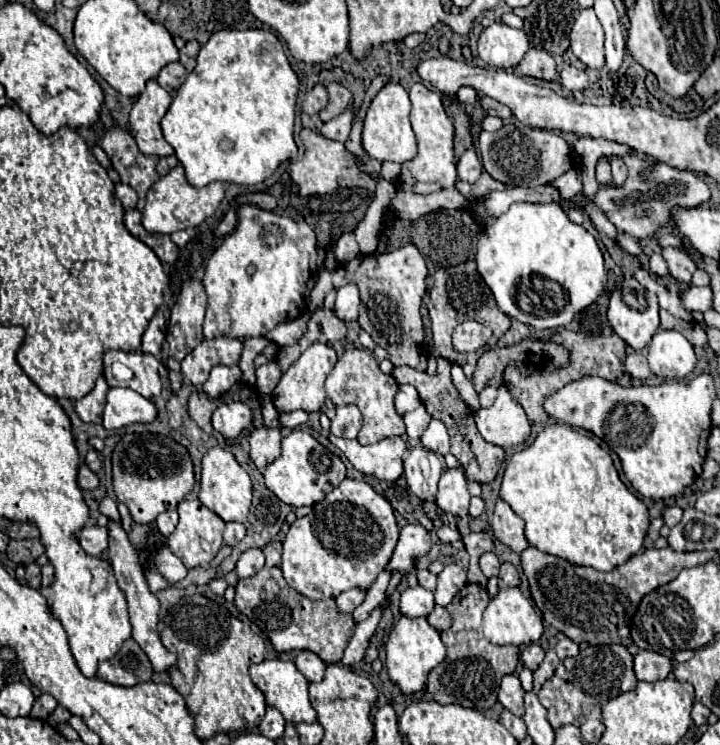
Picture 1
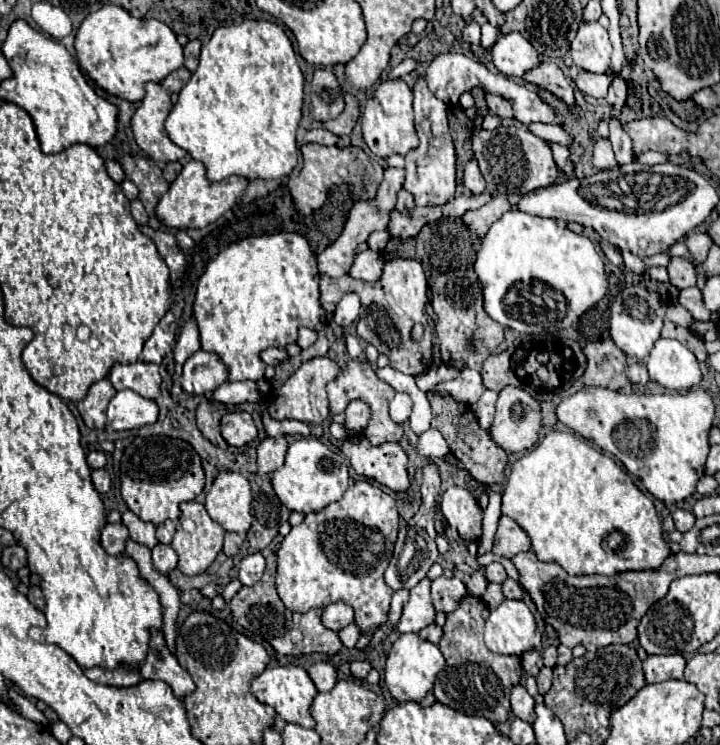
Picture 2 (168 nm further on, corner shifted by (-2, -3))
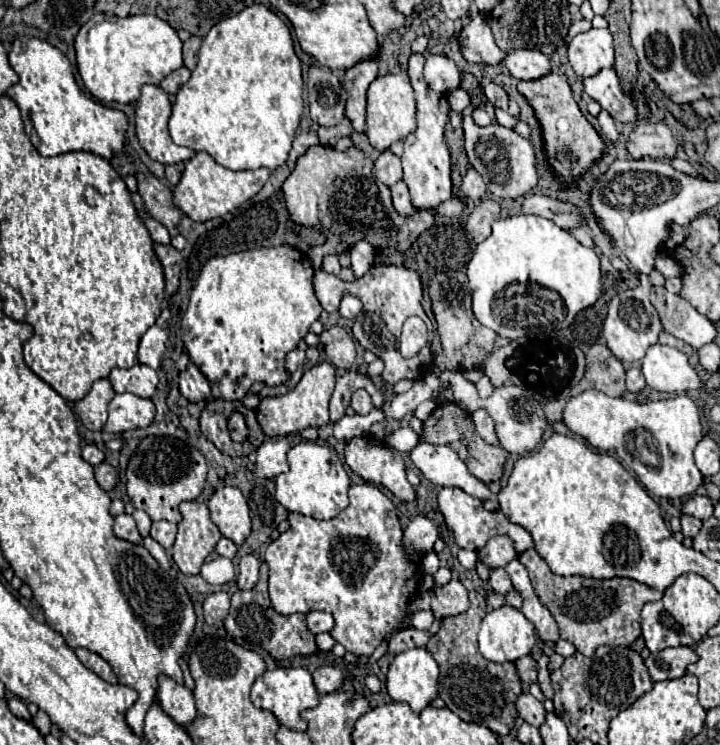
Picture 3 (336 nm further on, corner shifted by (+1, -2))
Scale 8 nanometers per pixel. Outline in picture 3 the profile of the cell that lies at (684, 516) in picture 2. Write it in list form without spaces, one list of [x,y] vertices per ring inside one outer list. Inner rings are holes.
[[[682,515],[680,517],[680,523],[682,523],[682,535],[684,537],[694,537],[700,531],[700,525],[702,525],[700,519],[688,517],[688,515]]]

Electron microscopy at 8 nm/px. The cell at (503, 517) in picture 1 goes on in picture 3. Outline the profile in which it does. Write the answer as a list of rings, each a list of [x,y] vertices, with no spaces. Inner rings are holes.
[[[496,535],[492,537],[486,547],[480,551],[480,559],[486,563],[486,567],[506,567],[512,559],[516,559],[518,553],[512,545],[512,539],[508,535]]]

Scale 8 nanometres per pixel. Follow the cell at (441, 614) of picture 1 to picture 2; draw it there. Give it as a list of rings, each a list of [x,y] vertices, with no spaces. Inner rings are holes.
[[[431,624],[431,626],[423,628],[423,630],[419,630],[419,636],[421,636],[423,640],[429,640],[429,642],[433,642],[433,644],[439,644],[439,640],[441,640],[441,636],[443,636],[443,628],[437,626],[437,624]]]

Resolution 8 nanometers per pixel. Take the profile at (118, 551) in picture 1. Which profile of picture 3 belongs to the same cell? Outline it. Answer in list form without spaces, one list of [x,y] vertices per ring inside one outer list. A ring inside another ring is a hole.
[[[160,675],[158,701],[164,713],[168,713],[182,727],[186,727],[196,717],[196,705],[194,705],[192,691],[186,689],[186,685],[172,681],[172,677]]]

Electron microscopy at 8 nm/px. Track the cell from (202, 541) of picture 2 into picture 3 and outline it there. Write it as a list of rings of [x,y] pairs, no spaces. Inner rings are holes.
[[[198,501],[180,505],[182,521],[178,523],[176,543],[172,547],[172,559],[184,575],[200,573],[204,559],[214,551],[220,541],[218,527],[210,521],[208,507]]]

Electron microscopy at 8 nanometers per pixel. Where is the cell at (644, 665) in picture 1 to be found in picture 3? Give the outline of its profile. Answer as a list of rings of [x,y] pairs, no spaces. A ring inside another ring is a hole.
[[[668,647],[660,653],[652,653],[644,663],[650,671],[650,679],[662,681],[662,679],[678,679],[686,673],[686,667],[694,663],[698,657],[694,649],[690,647]]]

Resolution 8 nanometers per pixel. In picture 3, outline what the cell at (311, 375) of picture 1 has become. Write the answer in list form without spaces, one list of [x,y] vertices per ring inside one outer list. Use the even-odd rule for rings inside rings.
[[[318,363],[312,369],[304,371],[302,379],[298,381],[298,385],[288,391],[286,395],[278,395],[278,397],[266,397],[260,401],[258,405],[258,423],[262,427],[262,431],[270,437],[274,435],[290,435],[290,433],[298,433],[306,427],[324,427],[328,425],[328,401],[330,395],[334,391],[334,381],[336,381],[336,369],[332,363]]]

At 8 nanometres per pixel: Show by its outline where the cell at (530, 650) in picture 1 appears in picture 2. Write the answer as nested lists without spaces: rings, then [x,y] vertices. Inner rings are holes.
[[[529,650],[521,656],[521,666],[525,670],[525,674],[529,676],[537,676],[539,670],[543,668],[543,660],[541,660],[541,654],[535,652],[535,650]]]

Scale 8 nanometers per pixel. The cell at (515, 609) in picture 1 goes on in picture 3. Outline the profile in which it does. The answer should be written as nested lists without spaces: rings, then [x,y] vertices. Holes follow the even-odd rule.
[[[502,605],[482,619],[478,643],[480,653],[488,661],[516,661],[528,655],[530,649],[536,645],[536,631],[520,609]]]

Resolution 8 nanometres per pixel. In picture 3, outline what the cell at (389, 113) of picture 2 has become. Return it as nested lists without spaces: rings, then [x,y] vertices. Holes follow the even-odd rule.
[[[384,75],[376,77],[368,87],[366,105],[366,137],[370,145],[378,151],[388,149],[396,141],[404,141],[408,133],[416,131],[416,105],[410,79],[406,75]]]

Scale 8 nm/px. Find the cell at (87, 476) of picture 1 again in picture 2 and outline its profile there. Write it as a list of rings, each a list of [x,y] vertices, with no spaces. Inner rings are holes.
[[[93,470],[91,476],[93,476],[93,484],[95,484],[97,492],[105,494],[111,488],[111,478],[109,478],[107,470]]]

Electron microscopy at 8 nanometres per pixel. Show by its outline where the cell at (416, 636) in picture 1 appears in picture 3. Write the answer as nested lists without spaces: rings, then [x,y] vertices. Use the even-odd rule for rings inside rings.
[[[426,647],[402,651],[394,655],[388,667],[388,695],[394,701],[408,703],[414,713],[420,713],[436,697],[438,673],[438,663]]]

